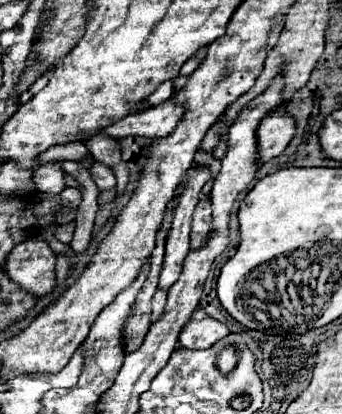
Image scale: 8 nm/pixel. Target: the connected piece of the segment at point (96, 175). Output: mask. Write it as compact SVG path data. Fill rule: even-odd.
M94 161L90 167L90 175L94 179L94 183L98 185L98 189L112 189L116 185L114 181L114 173L110 171L108 165L102 165L100 161Z

